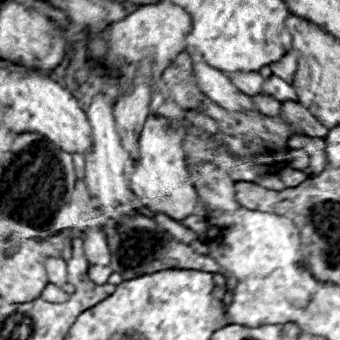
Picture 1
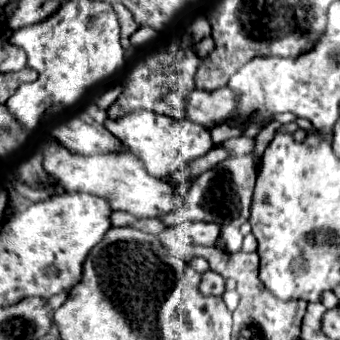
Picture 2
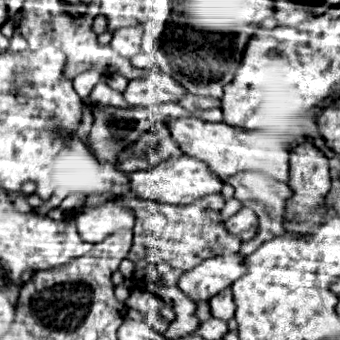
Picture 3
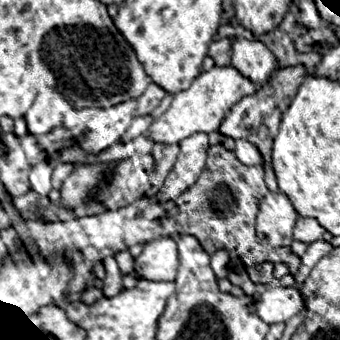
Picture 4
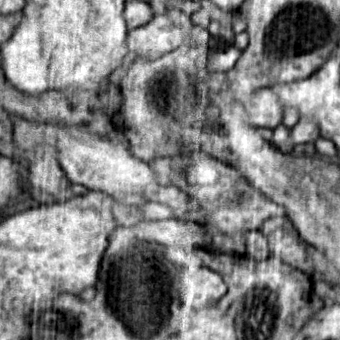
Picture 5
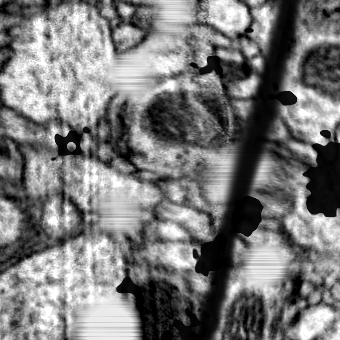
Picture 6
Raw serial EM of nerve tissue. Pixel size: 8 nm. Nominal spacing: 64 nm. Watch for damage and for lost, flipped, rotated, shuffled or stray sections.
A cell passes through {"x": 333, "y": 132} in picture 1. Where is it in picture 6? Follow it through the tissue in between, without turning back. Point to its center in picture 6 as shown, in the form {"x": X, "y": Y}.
{"x": 228, "y": 15}

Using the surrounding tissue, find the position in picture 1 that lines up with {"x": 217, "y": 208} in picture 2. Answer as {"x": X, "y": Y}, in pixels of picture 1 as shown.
{"x": 122, "y": 244}

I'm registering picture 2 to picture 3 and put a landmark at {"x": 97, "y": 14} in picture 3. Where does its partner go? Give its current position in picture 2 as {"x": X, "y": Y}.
{"x": 231, "y": 315}

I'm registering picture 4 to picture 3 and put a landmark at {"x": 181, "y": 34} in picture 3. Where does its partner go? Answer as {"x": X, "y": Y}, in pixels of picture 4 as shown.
{"x": 79, "y": 74}

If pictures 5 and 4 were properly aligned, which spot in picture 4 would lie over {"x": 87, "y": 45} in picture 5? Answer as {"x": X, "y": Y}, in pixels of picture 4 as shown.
{"x": 303, "y": 173}

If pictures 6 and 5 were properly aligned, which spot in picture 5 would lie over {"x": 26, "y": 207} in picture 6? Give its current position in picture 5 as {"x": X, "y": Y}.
{"x": 13, "y": 163}

